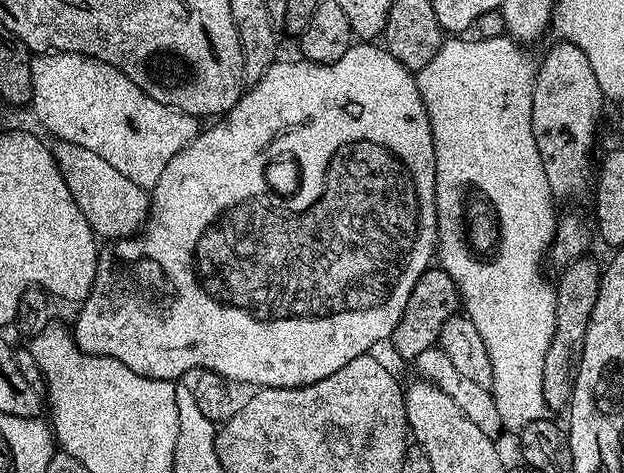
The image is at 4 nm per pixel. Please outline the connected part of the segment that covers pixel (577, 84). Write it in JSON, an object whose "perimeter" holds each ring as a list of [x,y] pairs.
{"perimeter":[[[558,40],[549,49],[535,73],[533,82],[533,134],[547,171],[547,183],[554,198],[569,197],[580,191],[589,169],[589,148],[597,129],[597,112],[603,98],[591,71],[591,63],[579,47]]]}

